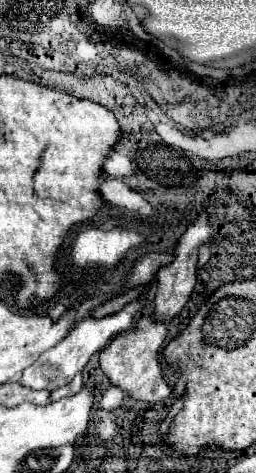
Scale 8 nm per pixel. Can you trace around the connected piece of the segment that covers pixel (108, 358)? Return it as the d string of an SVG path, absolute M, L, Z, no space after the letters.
M141 317L137 325L131 331L125 331L117 335L99 355L99 365L103 373L109 377L109 381L121 389L125 389L133 399L157 403L161 399L167 399L173 391L173 387L165 381L159 351L165 343L167 327L151 317Z

